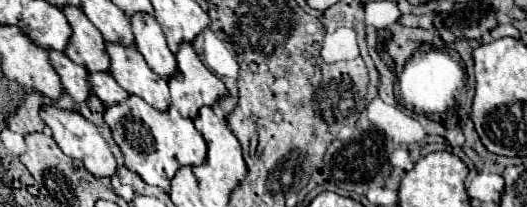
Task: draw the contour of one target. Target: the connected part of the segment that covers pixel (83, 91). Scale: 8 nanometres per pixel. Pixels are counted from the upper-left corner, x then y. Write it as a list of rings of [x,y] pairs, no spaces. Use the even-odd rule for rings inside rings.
[[[50,49],[48,55],[50,55],[52,67],[60,75],[60,81],[62,81],[62,87],[66,89],[66,93],[72,95],[74,101],[82,103],[90,93],[88,81],[86,81],[88,71],[82,65],[76,65],[72,59],[68,59],[66,53],[62,53],[62,51]]]

